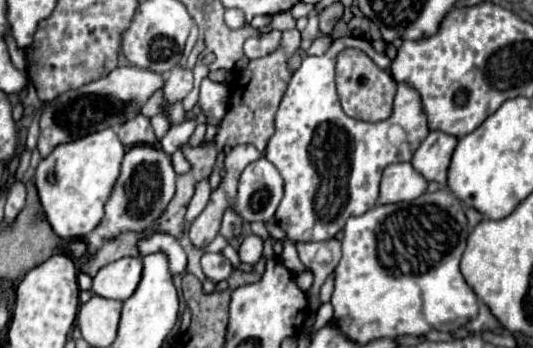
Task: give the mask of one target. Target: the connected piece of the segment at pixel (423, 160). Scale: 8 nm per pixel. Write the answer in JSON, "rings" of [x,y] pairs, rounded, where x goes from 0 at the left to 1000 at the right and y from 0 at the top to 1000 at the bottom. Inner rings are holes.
{"rings":[[[807,376],[803,394],[780,428],[769,468],[803,526],[818,520],[837,537],[837,503],[856,411],[859,399],[848,388],[837,388],[829,376]]]}

